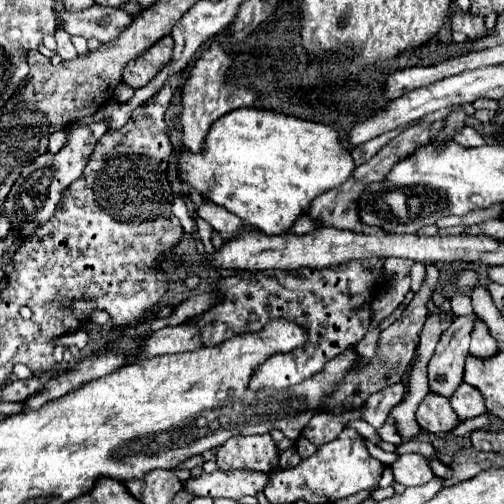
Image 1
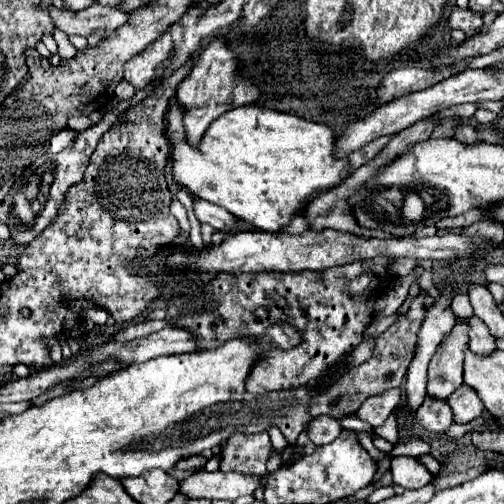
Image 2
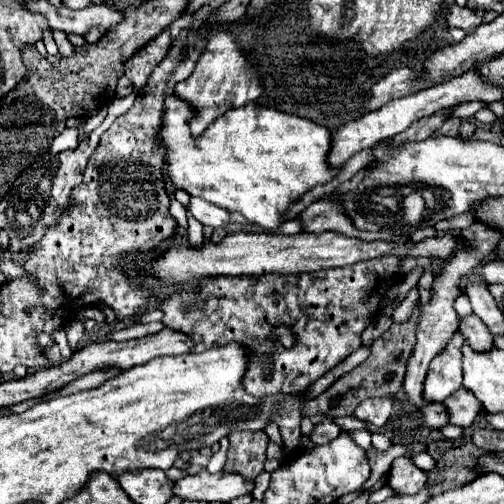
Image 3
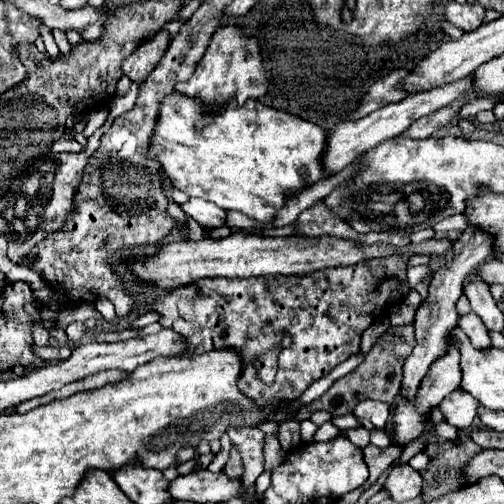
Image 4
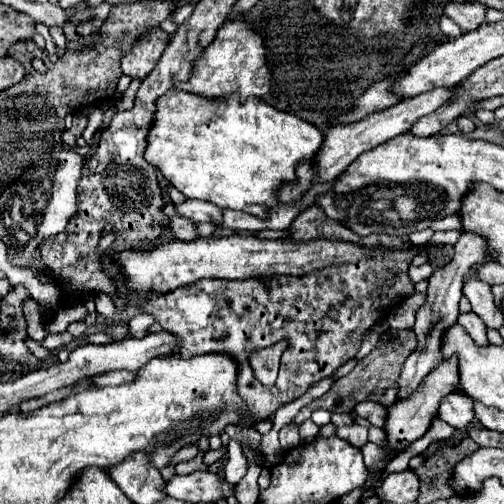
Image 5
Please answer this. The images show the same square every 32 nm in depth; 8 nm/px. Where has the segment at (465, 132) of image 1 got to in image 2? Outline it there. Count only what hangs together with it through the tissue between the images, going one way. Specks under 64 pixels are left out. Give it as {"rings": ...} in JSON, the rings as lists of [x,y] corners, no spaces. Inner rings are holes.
{"rings":[[[460,124],[456,130],[456,140],[464,142],[464,144],[474,144],[474,142],[478,142],[476,130],[470,124]]]}

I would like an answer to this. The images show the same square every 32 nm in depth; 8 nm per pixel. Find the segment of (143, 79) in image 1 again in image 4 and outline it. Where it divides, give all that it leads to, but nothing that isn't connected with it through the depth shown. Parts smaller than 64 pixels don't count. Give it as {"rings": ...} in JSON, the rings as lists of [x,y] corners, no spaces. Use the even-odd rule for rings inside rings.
{"rings":[[[166,30],[156,32],[156,36],[152,36],[152,40],[144,40],[144,44],[140,44],[140,48],[136,48],[132,52],[132,56],[124,58],[122,72],[130,80],[142,84],[146,80],[146,76],[156,68],[160,58],[164,56],[168,44],[170,44],[170,34]]]}

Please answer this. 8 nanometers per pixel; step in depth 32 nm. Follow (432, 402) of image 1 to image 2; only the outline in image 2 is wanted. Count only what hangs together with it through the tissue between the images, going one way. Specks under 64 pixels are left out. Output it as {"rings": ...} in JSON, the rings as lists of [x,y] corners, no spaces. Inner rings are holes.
{"rings":[[[426,398],[416,412],[416,420],[430,432],[444,432],[452,424],[452,410],[448,408],[446,400]]]}

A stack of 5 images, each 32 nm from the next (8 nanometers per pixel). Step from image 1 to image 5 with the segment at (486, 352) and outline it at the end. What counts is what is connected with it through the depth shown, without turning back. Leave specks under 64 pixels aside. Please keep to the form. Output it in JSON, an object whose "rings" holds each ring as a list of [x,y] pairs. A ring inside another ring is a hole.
{"rings":[[[474,312],[460,314],[460,316],[458,316],[458,324],[466,328],[466,332],[476,340],[478,346],[488,344],[488,338],[486,338],[486,326],[484,326],[484,322],[482,322]]]}

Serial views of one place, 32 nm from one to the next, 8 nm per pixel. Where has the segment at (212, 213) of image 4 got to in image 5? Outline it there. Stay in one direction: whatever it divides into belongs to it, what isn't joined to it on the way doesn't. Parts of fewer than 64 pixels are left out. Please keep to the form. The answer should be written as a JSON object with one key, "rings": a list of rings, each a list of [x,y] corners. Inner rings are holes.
{"rings":[[[184,200],[174,204],[174,208],[182,218],[190,218],[194,222],[218,222],[222,218],[222,210],[216,204],[204,200]]]}

